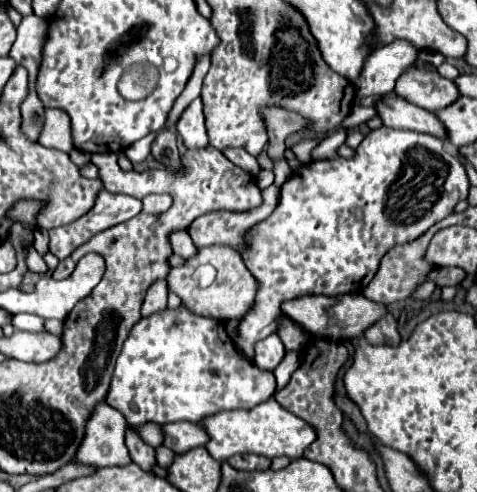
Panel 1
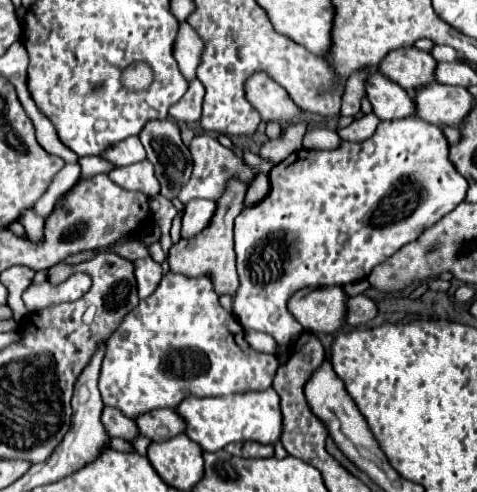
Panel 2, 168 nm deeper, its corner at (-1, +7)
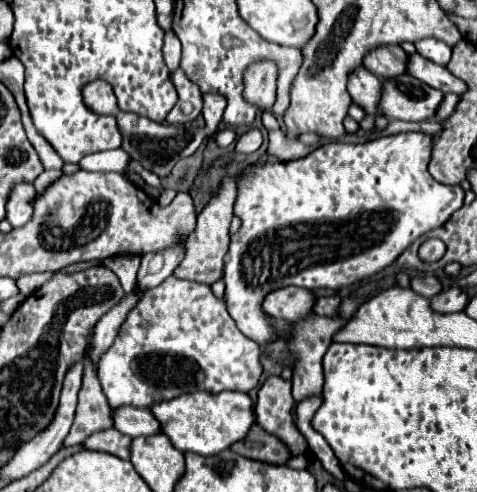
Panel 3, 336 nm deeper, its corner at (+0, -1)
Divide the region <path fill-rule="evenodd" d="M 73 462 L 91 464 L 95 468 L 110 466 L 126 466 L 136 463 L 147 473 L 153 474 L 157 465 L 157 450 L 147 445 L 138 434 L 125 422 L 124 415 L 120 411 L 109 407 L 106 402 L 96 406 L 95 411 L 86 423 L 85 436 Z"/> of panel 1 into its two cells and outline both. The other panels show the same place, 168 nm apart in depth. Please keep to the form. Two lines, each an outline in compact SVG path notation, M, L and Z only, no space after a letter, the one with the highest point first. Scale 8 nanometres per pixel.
M106 402L97 405L86 423L85 436L73 462L91 464L95 468L130 465L133 462L125 443L127 428L129 425L120 411L109 407Z
M131 427L126 429L125 443L132 462L146 470L147 473L153 474L153 469L157 465L155 447L147 445Z

